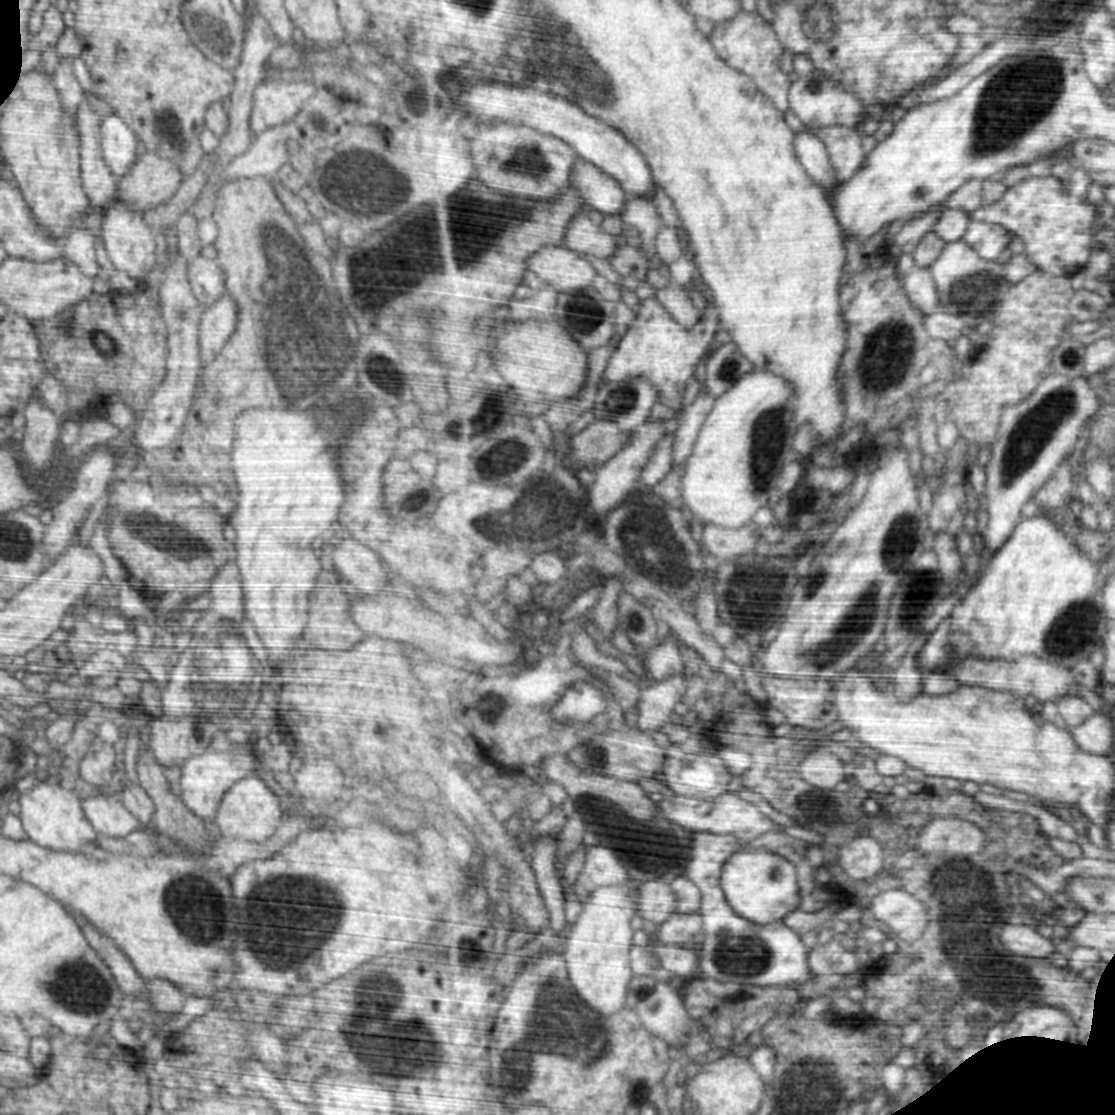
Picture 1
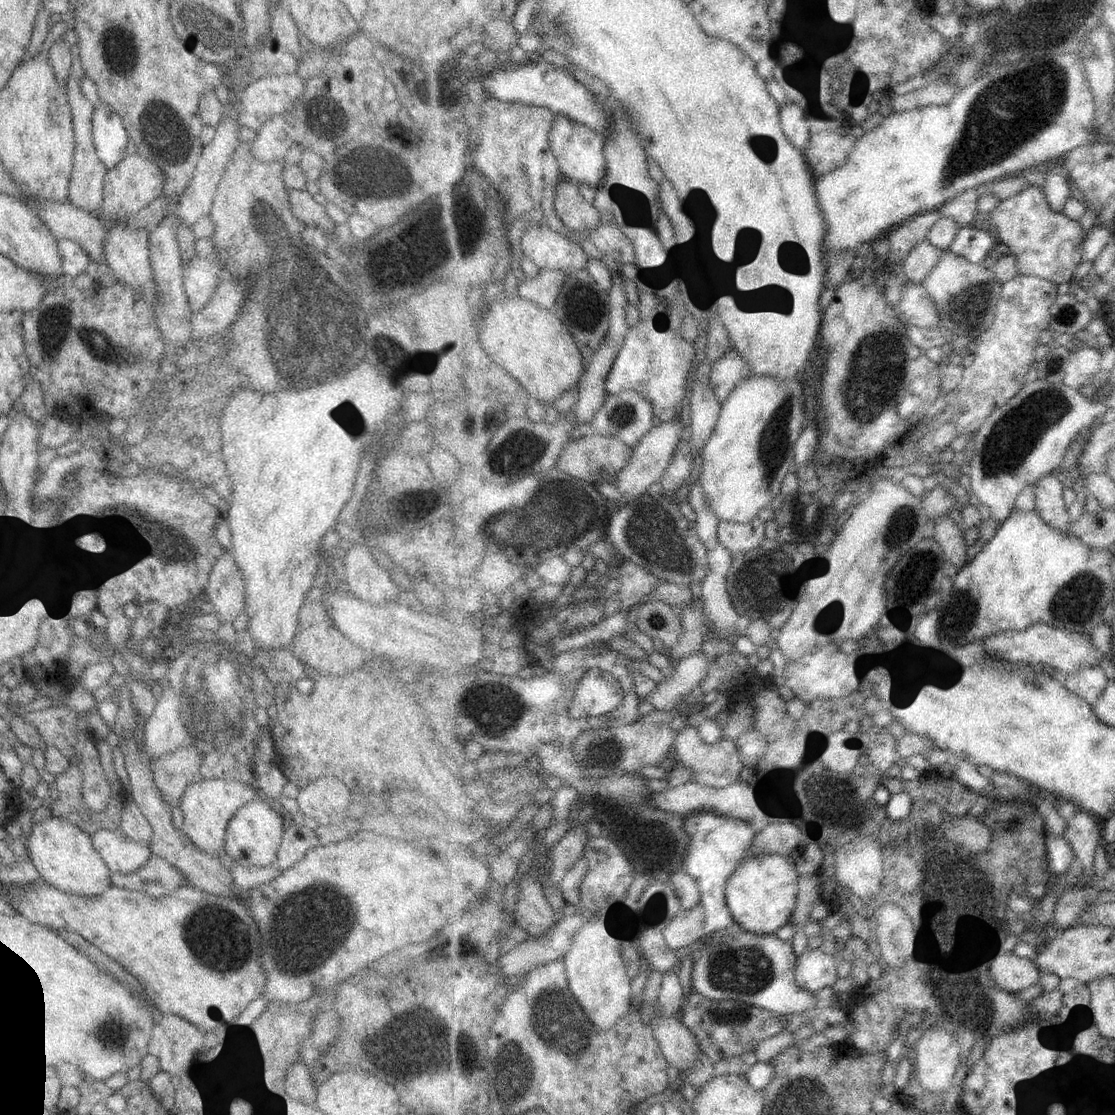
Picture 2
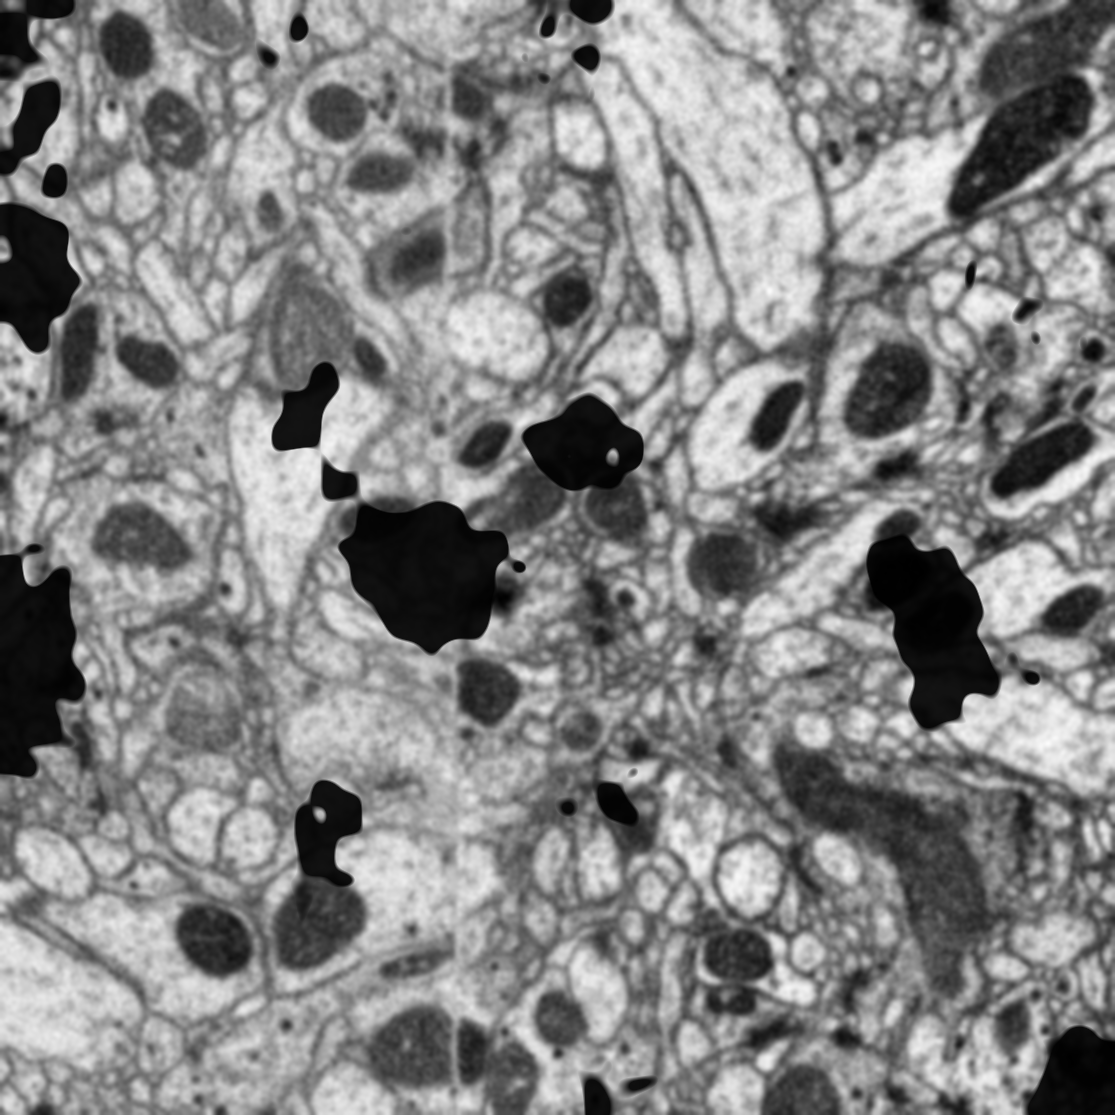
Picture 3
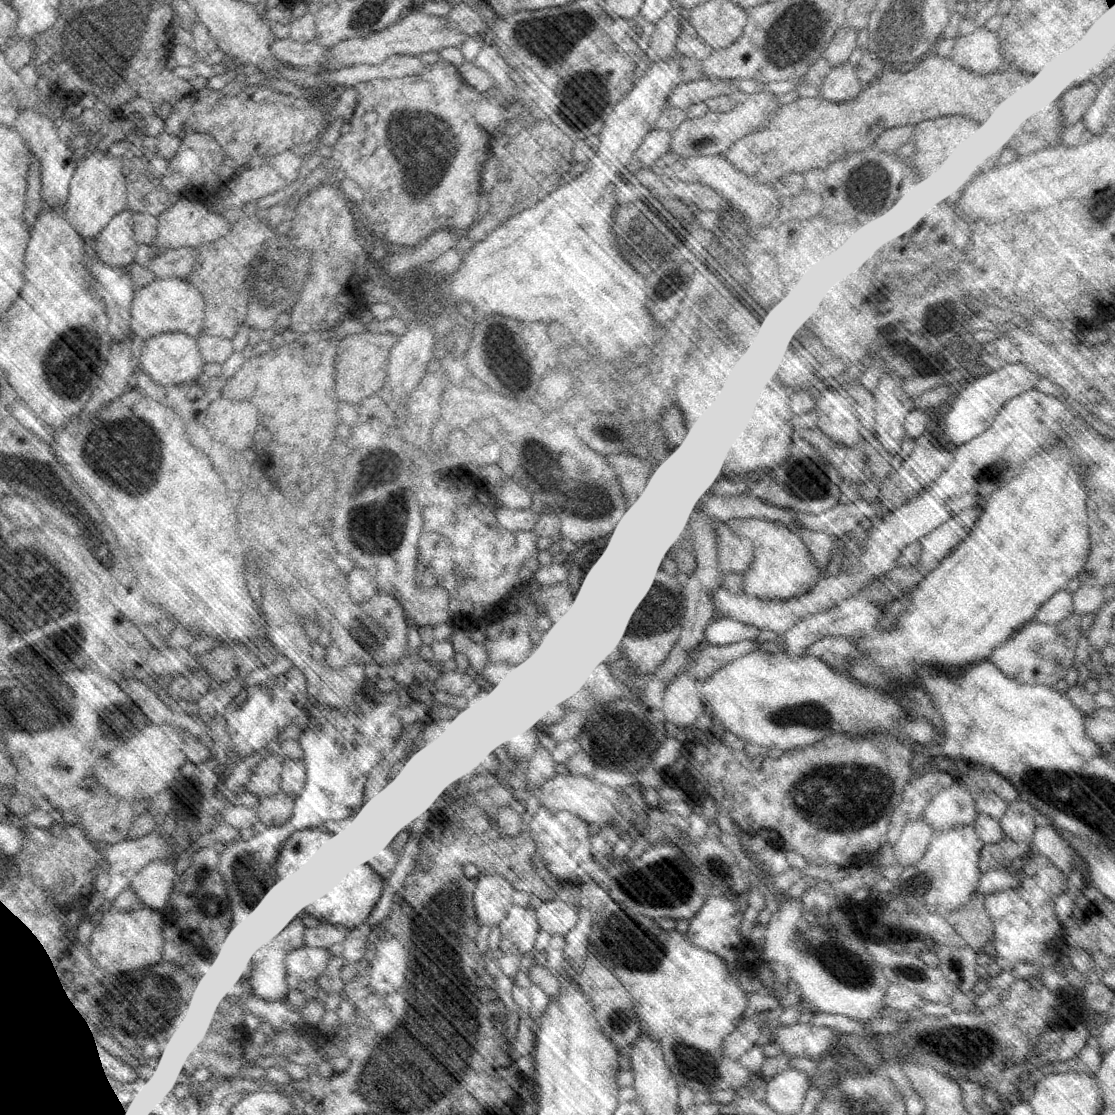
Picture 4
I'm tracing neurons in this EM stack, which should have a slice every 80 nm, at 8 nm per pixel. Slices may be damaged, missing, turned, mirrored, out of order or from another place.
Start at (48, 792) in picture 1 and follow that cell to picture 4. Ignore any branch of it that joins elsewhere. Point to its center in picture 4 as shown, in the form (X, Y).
(95, 192)

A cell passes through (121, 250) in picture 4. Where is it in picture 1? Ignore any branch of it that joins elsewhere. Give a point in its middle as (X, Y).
(107, 817)

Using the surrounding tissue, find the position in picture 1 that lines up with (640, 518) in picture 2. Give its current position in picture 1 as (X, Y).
(626, 511)

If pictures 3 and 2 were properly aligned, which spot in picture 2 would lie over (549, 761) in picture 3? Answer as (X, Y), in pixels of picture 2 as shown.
(556, 780)

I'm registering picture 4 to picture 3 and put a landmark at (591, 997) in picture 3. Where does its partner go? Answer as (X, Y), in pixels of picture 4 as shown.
(154, 755)

